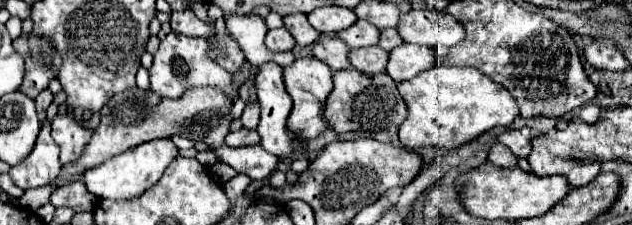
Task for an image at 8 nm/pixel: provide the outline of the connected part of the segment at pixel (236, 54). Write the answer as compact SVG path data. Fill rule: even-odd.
M217 19L215 21L215 39L207 41L211 47L211 55L215 55L215 61L221 63L223 67L227 67L231 73L237 73L241 63L245 61L243 51L239 49L239 45L227 35L225 29L225 19Z

